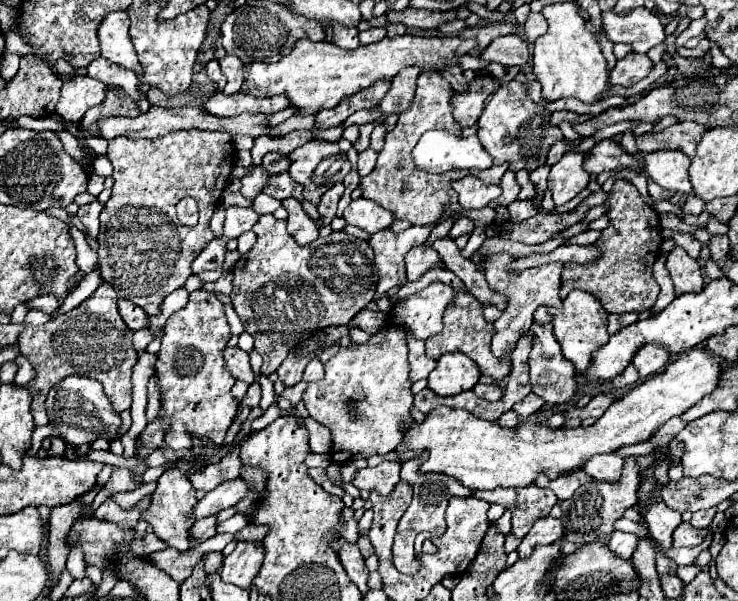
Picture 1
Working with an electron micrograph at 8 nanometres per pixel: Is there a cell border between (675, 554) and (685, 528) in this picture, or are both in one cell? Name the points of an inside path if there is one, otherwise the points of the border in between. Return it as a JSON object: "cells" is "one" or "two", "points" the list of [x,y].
{"cells":"two","points":[[672,546],[673,548],[696,547],[704,542],[704,539],[708,534],[707,529]]}

